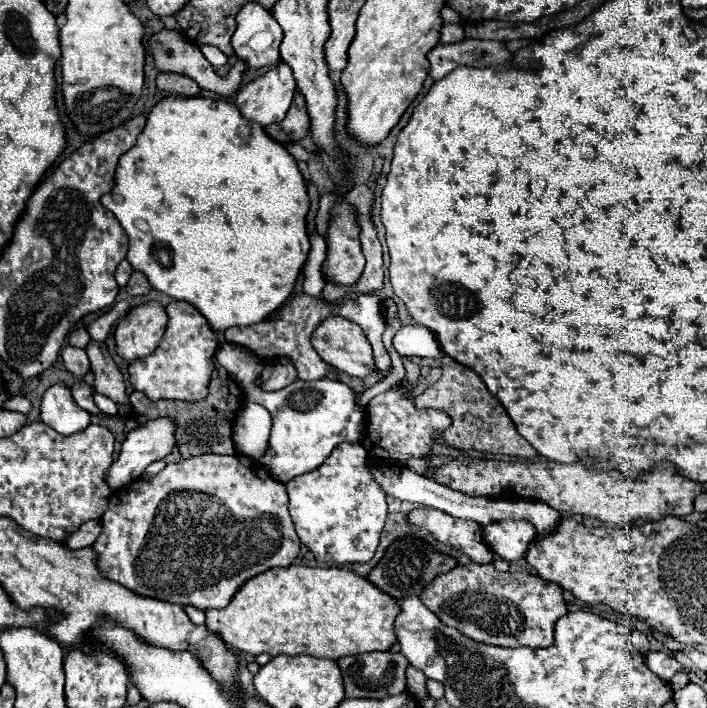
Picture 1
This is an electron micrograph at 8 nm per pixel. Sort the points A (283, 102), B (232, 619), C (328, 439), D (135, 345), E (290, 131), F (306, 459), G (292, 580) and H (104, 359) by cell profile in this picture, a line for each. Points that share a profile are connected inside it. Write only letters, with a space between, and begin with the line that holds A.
A
B G
C F
D
E
H

